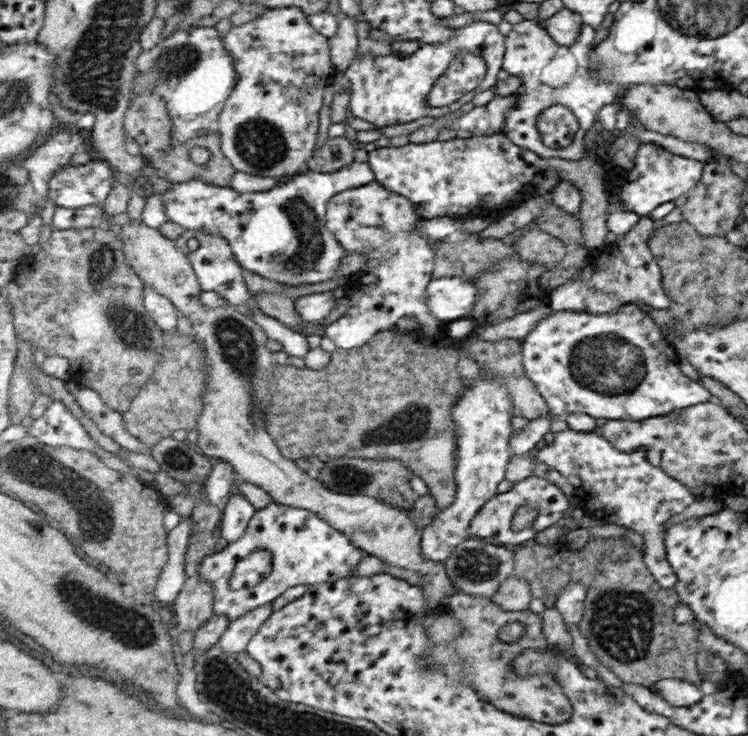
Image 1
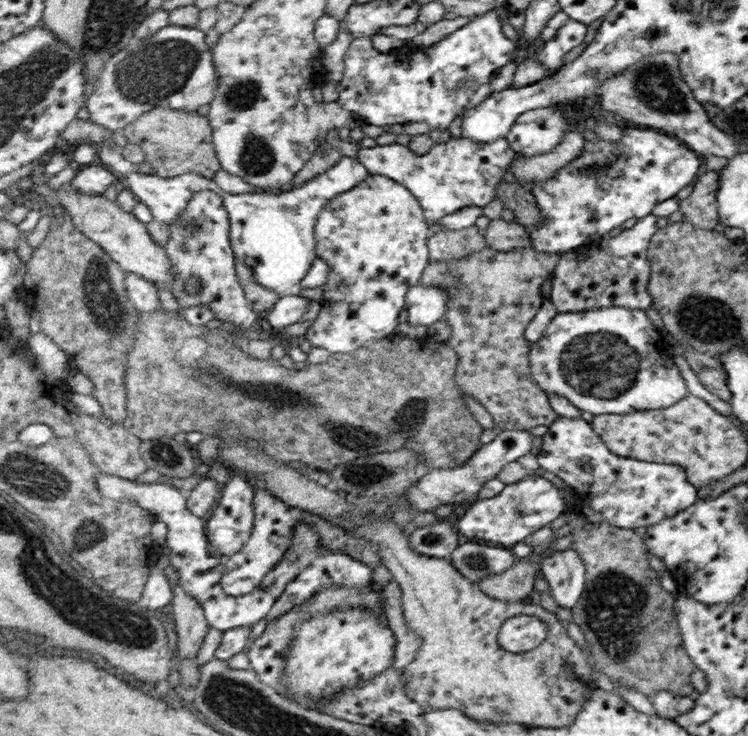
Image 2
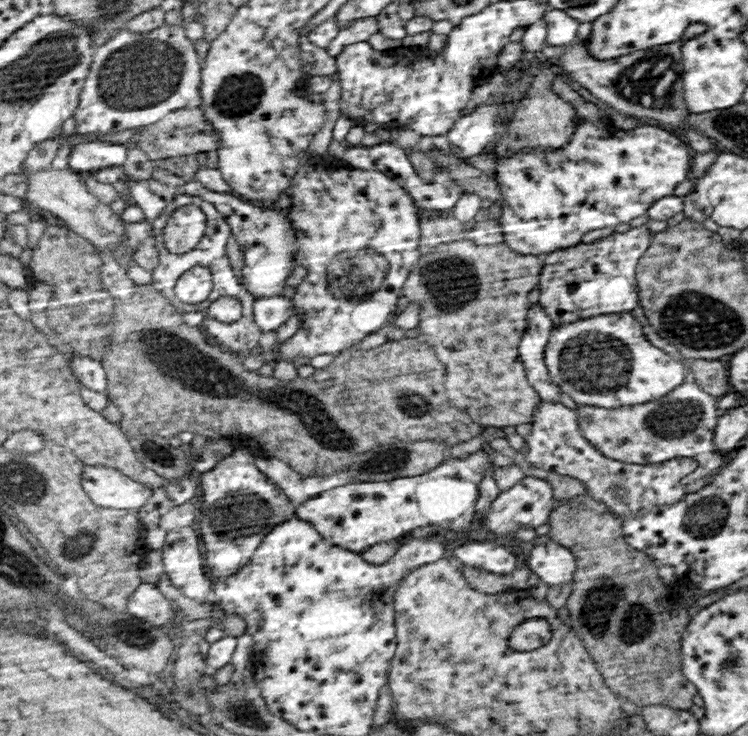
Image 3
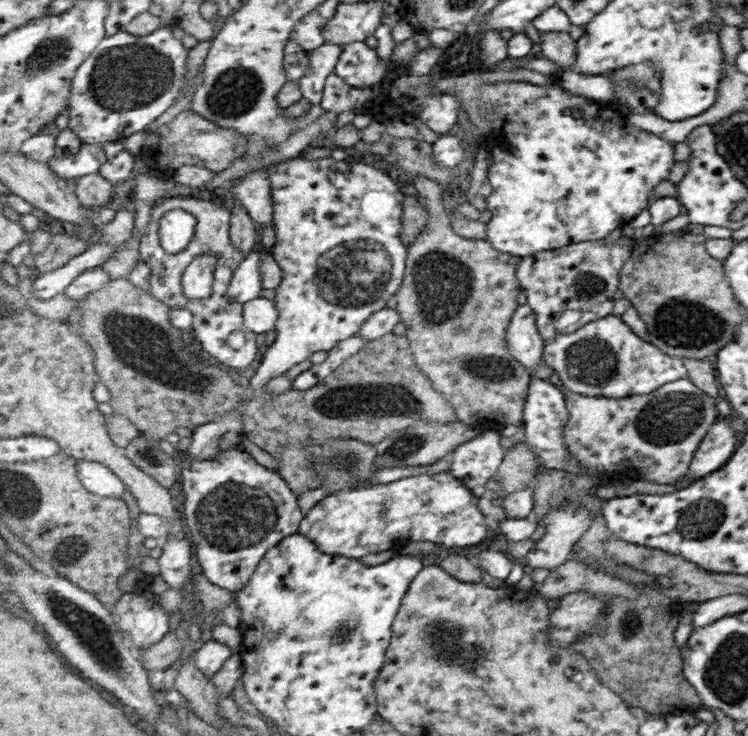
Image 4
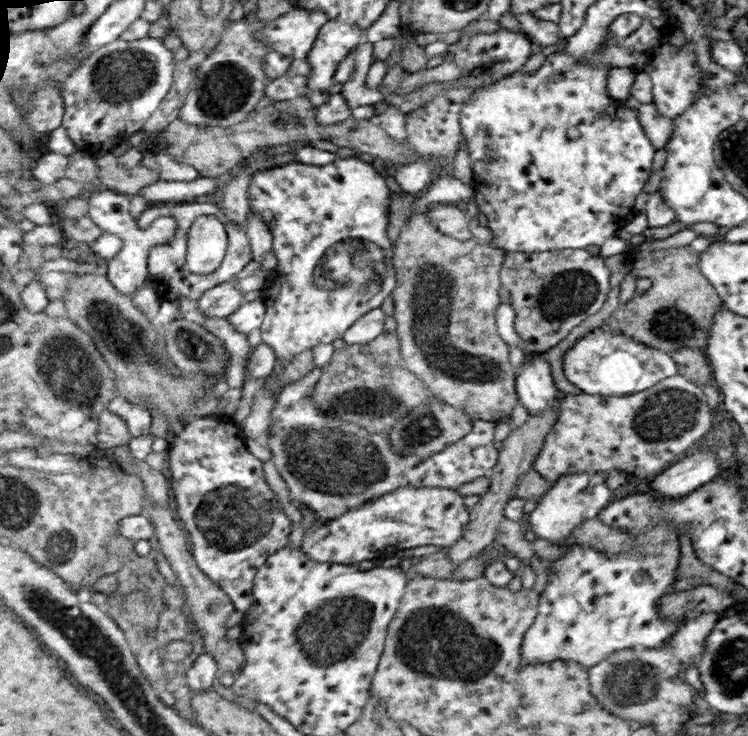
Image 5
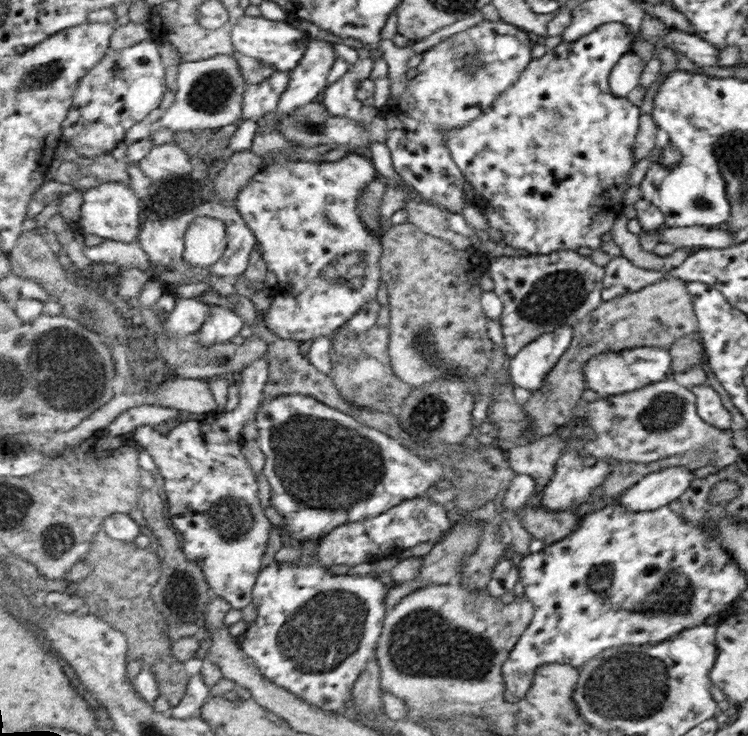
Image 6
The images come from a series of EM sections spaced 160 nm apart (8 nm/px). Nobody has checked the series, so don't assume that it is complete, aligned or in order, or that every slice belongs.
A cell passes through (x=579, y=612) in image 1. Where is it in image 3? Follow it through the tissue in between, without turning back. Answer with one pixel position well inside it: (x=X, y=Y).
(x=555, y=564)

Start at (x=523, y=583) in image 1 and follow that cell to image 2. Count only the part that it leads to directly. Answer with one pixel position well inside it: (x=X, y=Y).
(x=515, y=585)

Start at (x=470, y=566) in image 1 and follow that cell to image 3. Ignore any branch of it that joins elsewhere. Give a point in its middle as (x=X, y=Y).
(x=487, y=555)

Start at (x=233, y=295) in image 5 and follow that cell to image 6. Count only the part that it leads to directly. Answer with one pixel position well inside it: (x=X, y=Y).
(x=190, y=315)

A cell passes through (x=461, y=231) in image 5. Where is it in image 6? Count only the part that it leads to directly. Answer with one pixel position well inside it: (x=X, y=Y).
(x=432, y=219)

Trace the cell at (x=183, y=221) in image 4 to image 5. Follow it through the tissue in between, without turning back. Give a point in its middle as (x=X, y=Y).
(x=129, y=271)

